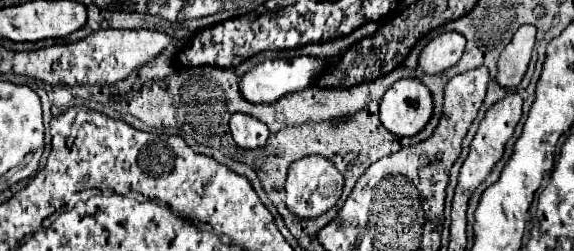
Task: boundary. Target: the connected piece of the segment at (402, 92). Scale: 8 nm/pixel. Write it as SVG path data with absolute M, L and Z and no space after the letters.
M417 79L397 81L381 99L379 119L397 137L419 133L433 113L431 91Z

